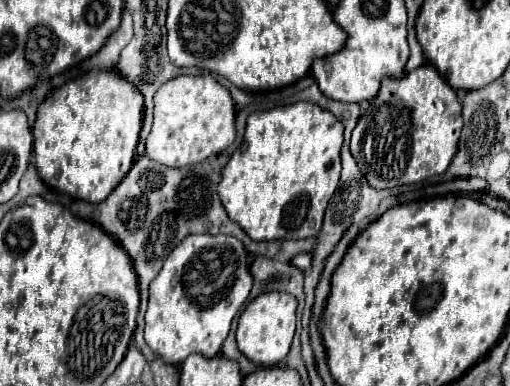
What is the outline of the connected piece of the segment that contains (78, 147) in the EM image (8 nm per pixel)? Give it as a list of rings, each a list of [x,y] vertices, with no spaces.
[[[89,71],[85,77],[61,85],[39,105],[37,121],[33,125],[33,159],[41,181],[87,203],[101,203],[133,165],[141,121],[143,97],[135,91],[135,87],[131,87],[131,83],[119,79],[115,71]]]

